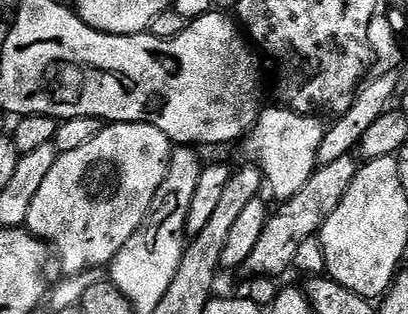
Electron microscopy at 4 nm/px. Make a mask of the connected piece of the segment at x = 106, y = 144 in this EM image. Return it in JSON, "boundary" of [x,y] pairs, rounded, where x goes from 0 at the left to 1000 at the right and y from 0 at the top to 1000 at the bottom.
{"boundary":[[[260,392],[223,452],[194,465],[194,478],[142,494],[125,554],[115,554],[105,592],[71,643],[61,713],[83,752],[100,755],[113,777],[150,799],[162,869],[255,857],[275,844],[292,796],[301,796],[309,771],[363,704],[380,659],[385,611],[414,551],[424,475],[414,433],[368,395]]]}

